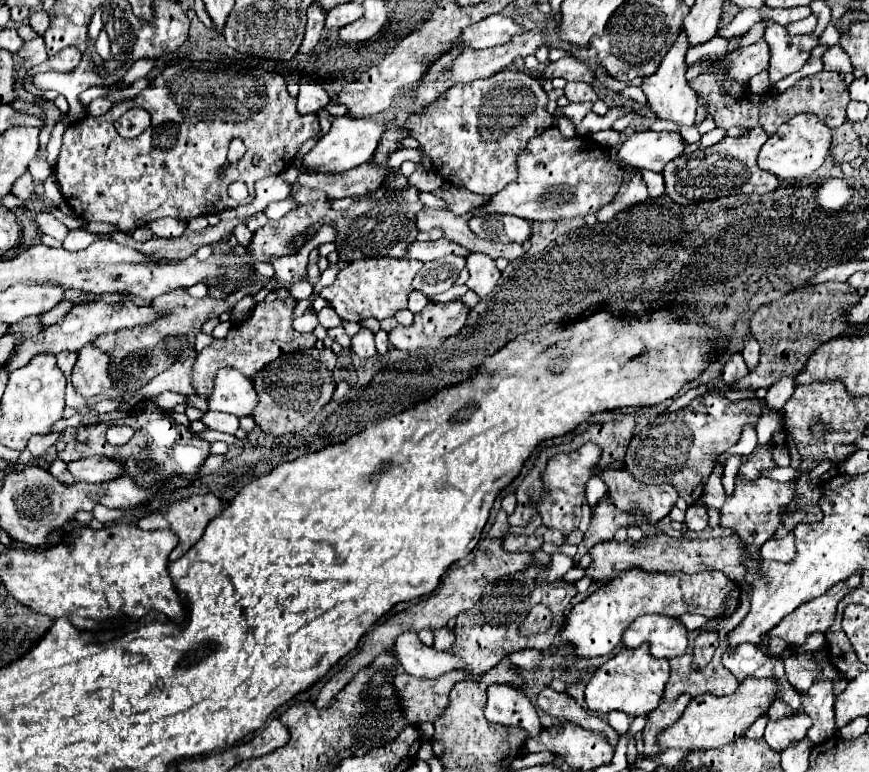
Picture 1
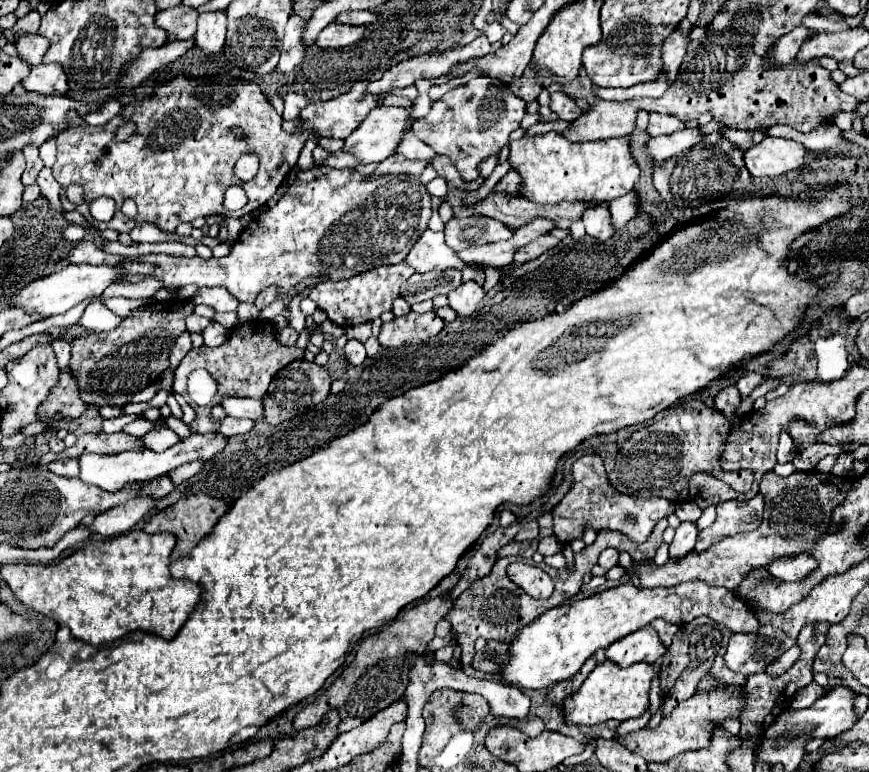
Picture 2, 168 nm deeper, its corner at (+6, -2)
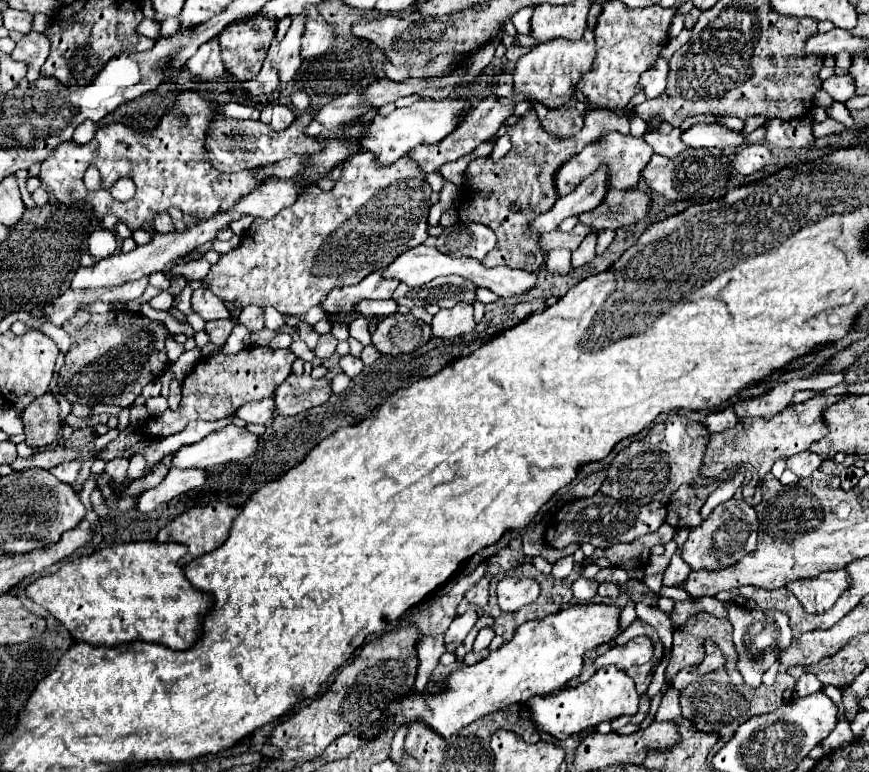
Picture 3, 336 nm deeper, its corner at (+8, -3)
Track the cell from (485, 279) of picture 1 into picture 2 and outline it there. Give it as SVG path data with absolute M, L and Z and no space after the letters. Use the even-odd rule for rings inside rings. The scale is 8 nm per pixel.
M468 281L454 289L452 293L448 293L448 307L452 307L458 317L470 317L476 311L482 297L484 297L482 287L476 285L474 281Z

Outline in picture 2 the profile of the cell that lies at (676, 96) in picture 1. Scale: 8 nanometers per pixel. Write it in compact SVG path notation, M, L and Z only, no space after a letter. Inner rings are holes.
M652 113L650 115L650 123L648 123L648 135L650 137L658 137L658 135L672 135L674 131L682 131L684 123L676 117L670 115L660 115L660 113Z

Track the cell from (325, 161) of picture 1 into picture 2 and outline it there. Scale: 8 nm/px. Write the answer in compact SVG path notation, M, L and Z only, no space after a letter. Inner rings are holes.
M378 105L376 109L372 109L368 113L368 117L358 125L358 129L354 133L350 133L350 137L344 139L344 151L350 151L352 155L356 155L356 159L360 163L380 163L384 159L388 159L390 155L396 153L408 125L412 125L412 107L400 109L400 107L386 107L386 105Z

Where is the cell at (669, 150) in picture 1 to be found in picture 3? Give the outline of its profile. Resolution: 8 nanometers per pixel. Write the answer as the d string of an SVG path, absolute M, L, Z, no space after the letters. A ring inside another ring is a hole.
M694 124L682 134L682 142L694 148L736 148L742 144L740 132L732 132L720 124Z

